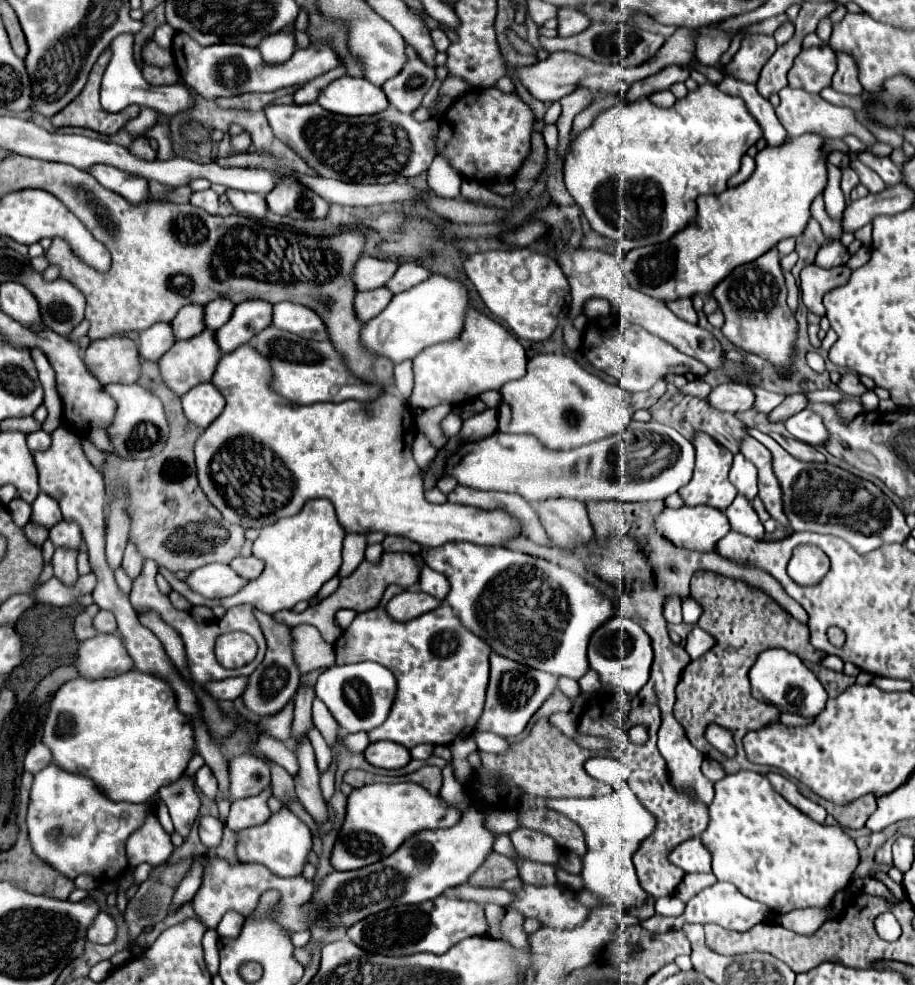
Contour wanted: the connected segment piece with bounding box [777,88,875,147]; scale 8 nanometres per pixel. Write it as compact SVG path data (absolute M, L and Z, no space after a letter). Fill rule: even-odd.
M783 88L783 92L779 92L779 98L781 98L781 104L777 106L777 118L785 126L791 138L797 138L803 134L817 134L823 140L831 140L831 138L839 140L845 134L855 134L867 147L871 147L871 144L875 142L873 134L855 120L855 112L851 108L833 106L825 102L819 94L809 94L795 88Z

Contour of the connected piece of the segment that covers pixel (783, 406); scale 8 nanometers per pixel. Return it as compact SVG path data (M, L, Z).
M791 394L773 412L769 412L769 422L785 422L793 414L801 412L805 406L807 406L807 400L803 394Z

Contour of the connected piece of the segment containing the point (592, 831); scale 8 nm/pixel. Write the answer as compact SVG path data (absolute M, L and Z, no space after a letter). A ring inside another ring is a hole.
M613 792L615 796L599 796L599 798L561 798L561 800L543 800L543 806L553 808L571 820L575 820L587 838L587 854L583 856L581 880L583 888L591 890L591 894L599 900L599 904L623 906L625 912L631 912L633 906L647 904L651 894L647 894L637 880L635 866L631 862L633 852L639 842L647 838L655 828L655 818L639 804L639 800L631 792Z

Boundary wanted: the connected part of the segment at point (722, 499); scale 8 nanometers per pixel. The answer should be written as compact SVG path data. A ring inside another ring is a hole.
M695 432L693 434L693 446L695 446L693 478L689 480L687 486L683 486L679 490L679 494L681 494L681 498L685 500L687 506L707 504L707 506L713 506L717 510L725 510L733 502L733 498L737 496L737 490L727 480L727 472L731 468L733 454L727 452L727 448L723 448L721 444L715 444L715 440L711 440L711 436L707 436L705 432Z

